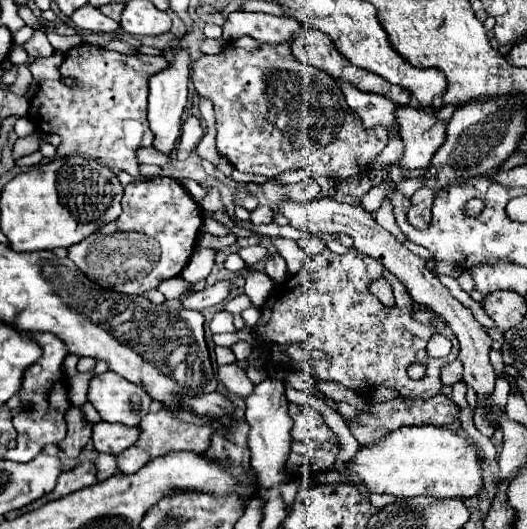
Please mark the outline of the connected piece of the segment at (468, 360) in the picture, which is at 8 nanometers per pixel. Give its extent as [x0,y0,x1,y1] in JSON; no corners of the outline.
[278,199,496,399]

